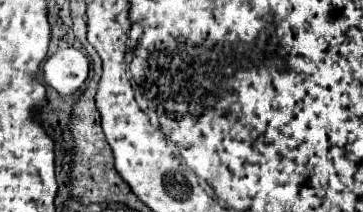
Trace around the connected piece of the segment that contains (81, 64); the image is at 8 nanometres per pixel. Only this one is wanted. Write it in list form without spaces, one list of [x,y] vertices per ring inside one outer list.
[[[60,49],[56,51],[42,67],[44,81],[54,87],[62,97],[74,95],[88,79],[90,73],[90,61],[88,57],[76,49]]]

